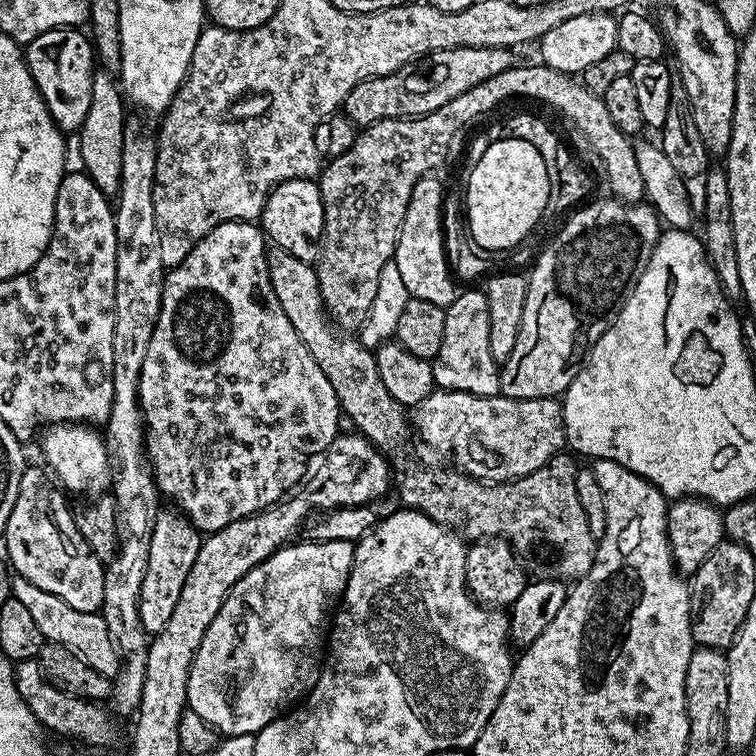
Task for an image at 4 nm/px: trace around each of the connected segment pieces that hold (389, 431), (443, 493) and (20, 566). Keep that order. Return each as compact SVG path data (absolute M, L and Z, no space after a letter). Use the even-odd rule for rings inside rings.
M272 246L268 250L268 269L274 295L286 318L290 318L290 326L298 330L298 338L302 338L306 350L310 350L314 362L322 366L322 374L330 378L330 386L334 386L334 394L347 423L349 420L356 427L353 429L380 449L385 457L398 455L408 440L408 430L410 434L410 416L404 405L394 402L390 390L386 390L382 374L378 374L373 349L361 344L355 335L338 334L325 311L318 274L313 265L302 262L302 258L294 258L294 254L286 250Z
M559 454L552 460L546 462L540 469L534 470L533 473L526 474L524 477L518 477L516 480L502 481L500 483L485 483L483 480L476 480L472 476L457 470L449 470L450 472L419 472L416 468L404 468L400 473L395 473L394 484L400 487L400 504L405 508L414 508L417 512L426 514L434 522L438 522L443 528L451 528L453 532L459 534L465 541L475 542L478 540L486 540L489 538L503 538L512 545L513 549L518 553L519 559L526 562L526 568L529 573L537 580L562 580L565 582L575 582L581 576L586 575L590 570L590 566L596 557L596 546L598 541L594 538L594 534L590 534L590 525L586 522L586 513L582 510L582 502L578 502L578 486L576 485L577 461L571 460L573 457L568 454Z
M28 466L22 474L14 510L10 510L10 518L2 530L4 548L8 551L6 559L16 576L34 582L34 586L46 590L46 594L62 598L66 606L83 612L99 612L105 565L92 553L86 538L82 538L73 509L68 509L64 501L65 493L57 487L53 477L40 468Z

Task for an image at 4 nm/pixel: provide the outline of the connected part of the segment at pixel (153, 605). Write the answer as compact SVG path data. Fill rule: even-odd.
M162 510L156 516L146 562L146 578L142 578L138 598L138 618L149 634L160 632L170 619L170 613L182 594L182 586L186 586L186 574L190 574L190 566L194 566L194 558L198 558L202 539L201 533L197 532L183 512L171 511Z

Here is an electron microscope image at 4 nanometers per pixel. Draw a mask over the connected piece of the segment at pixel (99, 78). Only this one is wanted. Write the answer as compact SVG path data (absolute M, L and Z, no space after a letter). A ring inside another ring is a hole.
M100 70L93 75L90 90L90 111L86 114L86 122L78 129L80 136L80 160L83 171L102 190L104 195L112 198L120 191L122 178L122 154L124 153L124 116L125 97L117 77L107 70Z

